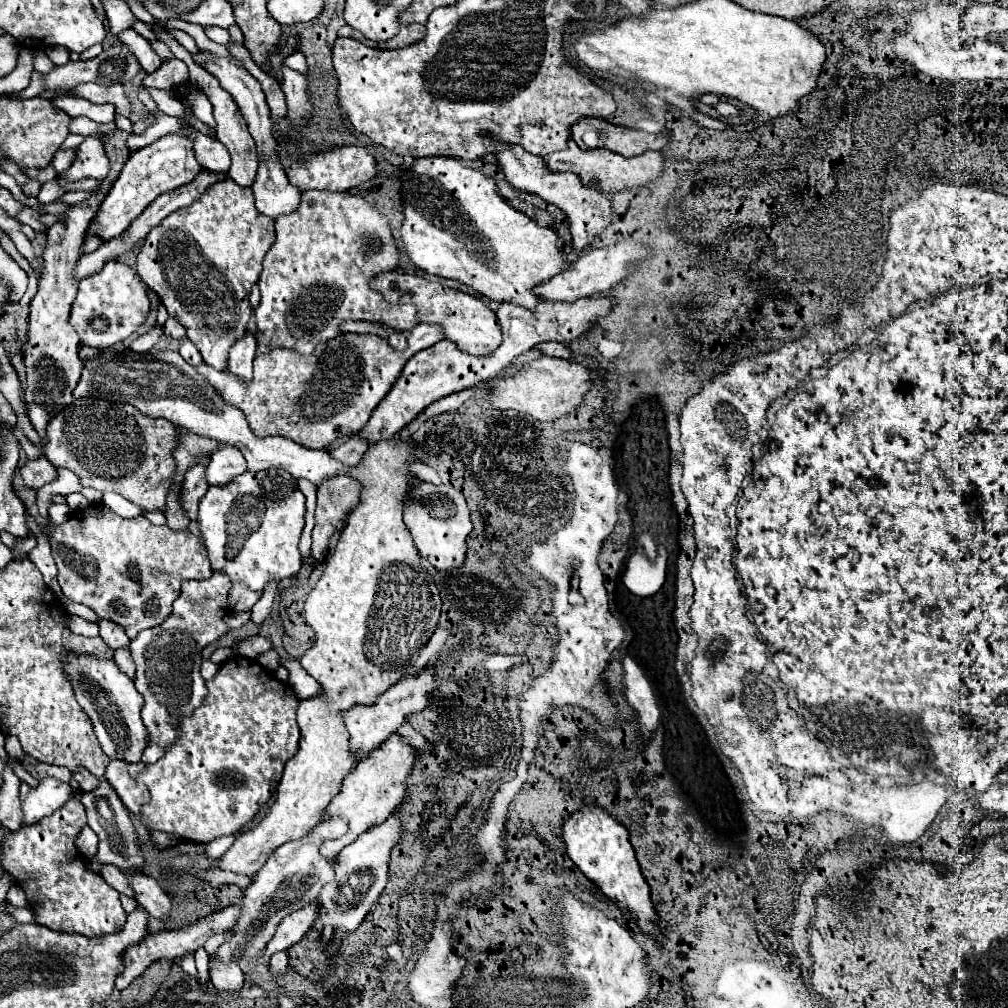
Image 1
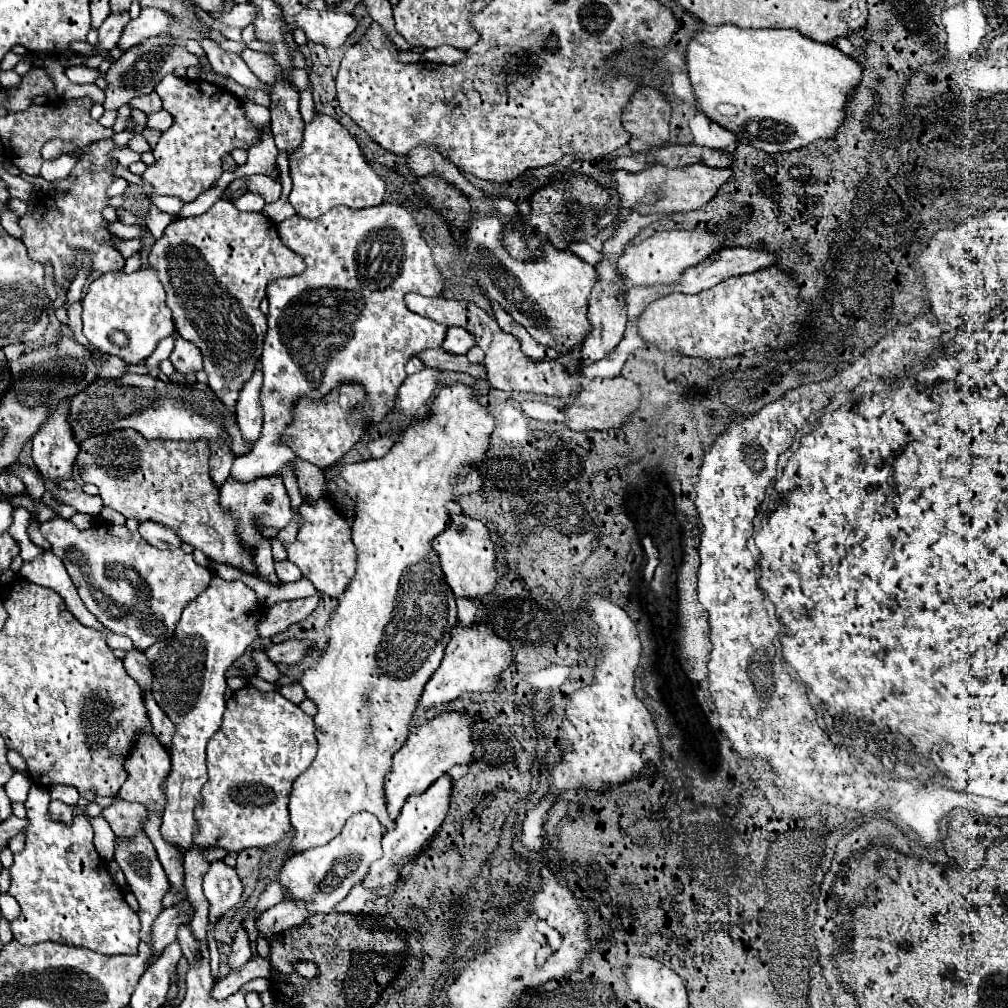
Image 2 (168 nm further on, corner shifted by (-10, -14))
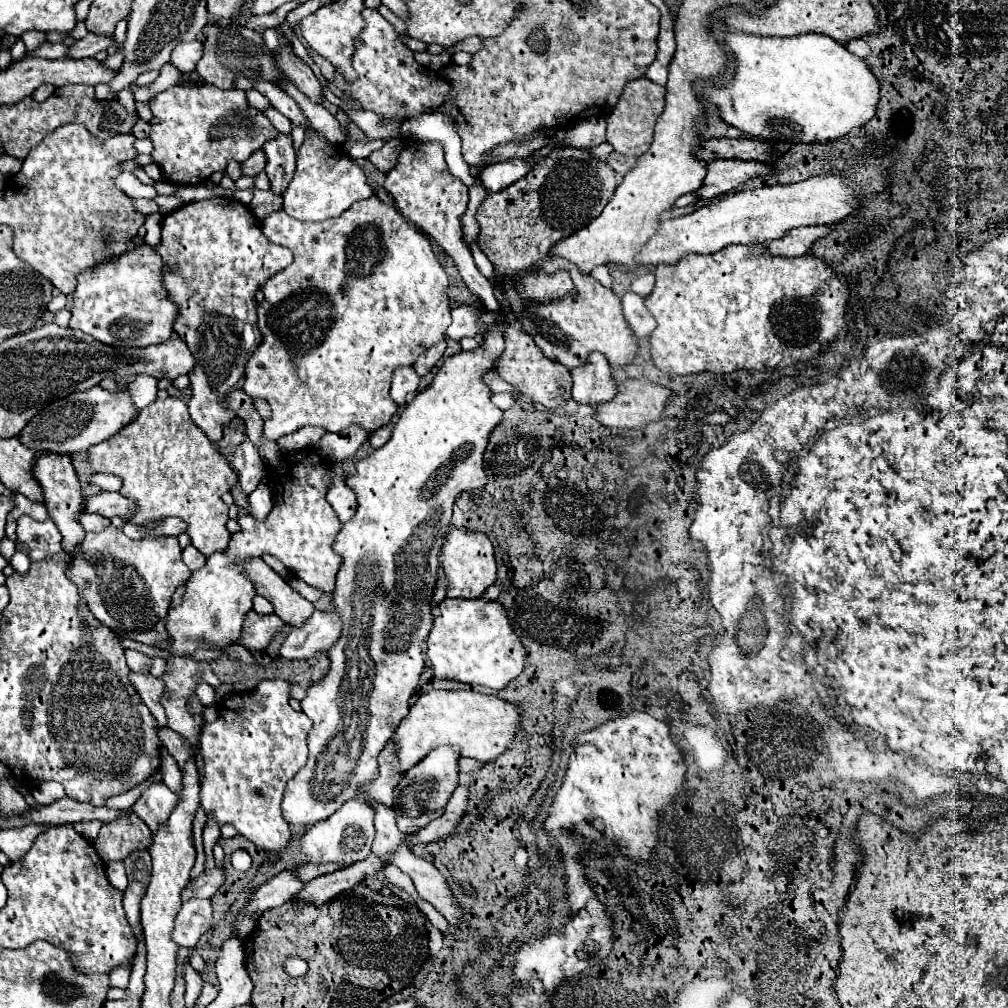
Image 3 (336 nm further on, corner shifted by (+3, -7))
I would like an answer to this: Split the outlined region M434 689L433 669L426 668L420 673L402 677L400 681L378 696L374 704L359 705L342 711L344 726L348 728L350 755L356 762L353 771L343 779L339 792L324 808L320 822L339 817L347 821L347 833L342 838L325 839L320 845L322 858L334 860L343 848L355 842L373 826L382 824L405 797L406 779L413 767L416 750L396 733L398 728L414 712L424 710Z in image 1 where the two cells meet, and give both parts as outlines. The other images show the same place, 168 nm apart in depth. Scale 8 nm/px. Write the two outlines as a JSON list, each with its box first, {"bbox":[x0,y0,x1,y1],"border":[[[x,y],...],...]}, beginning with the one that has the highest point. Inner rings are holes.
[{"bbox":[342,668,434,763],"border":[[[426,668],[420,673],[402,677],[400,681],[378,696],[374,704],[359,705],[342,711],[342,719],[344,726],[348,728],[350,755],[354,762],[359,763],[361,760],[369,757],[387,738],[390,738],[398,728],[409,718],[414,712],[424,710],[434,689],[434,673],[433,669]]]},{"bbox":[319,733,416,860],"border":[[[394,733],[387,738],[379,748],[369,754],[368,758],[356,763],[351,771],[343,779],[339,792],[332,798],[330,804],[324,808],[320,816],[320,822],[326,822],[331,818],[339,817],[347,821],[347,833],[342,838],[325,839],[320,845],[319,852],[322,858],[334,860],[343,848],[355,842],[373,826],[382,824],[395,810],[405,797],[406,779],[413,767],[416,758],[416,750],[408,742]]]}]

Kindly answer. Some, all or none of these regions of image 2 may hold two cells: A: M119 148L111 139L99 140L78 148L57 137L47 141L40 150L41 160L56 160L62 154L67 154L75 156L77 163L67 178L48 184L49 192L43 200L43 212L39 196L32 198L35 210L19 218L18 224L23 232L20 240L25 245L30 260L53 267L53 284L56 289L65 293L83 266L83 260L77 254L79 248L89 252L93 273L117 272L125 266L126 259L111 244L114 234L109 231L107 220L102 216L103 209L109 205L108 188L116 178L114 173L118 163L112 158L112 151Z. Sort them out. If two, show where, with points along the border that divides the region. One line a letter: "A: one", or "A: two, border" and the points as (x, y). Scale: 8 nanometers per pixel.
A: one

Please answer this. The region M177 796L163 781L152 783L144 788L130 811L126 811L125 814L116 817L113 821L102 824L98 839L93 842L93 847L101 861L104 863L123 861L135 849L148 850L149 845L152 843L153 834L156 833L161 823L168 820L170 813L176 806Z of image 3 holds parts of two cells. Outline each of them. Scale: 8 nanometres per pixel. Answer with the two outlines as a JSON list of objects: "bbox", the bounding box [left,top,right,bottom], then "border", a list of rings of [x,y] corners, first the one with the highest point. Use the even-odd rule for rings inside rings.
[{"bbox":[130,781,177,834],"border":[[[163,781],[152,783],[144,788],[130,811],[138,815],[155,834],[159,825],[168,820],[176,806],[177,796]]]},{"bbox":[93,811,153,861],"border":[[[126,811],[113,821],[102,824],[93,847],[101,861],[123,861],[135,849],[147,849],[153,832],[134,812]]]}]

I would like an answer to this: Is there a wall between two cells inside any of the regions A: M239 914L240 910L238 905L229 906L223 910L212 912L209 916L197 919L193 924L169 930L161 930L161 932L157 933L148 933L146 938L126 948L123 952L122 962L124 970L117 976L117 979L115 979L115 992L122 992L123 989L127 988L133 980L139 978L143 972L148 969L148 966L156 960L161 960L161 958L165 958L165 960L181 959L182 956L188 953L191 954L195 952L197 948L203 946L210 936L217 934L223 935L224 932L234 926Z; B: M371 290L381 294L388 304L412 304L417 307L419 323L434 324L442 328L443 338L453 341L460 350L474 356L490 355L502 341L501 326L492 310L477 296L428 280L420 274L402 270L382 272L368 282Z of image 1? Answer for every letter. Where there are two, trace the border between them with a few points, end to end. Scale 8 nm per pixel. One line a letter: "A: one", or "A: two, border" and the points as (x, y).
A: one
B: one

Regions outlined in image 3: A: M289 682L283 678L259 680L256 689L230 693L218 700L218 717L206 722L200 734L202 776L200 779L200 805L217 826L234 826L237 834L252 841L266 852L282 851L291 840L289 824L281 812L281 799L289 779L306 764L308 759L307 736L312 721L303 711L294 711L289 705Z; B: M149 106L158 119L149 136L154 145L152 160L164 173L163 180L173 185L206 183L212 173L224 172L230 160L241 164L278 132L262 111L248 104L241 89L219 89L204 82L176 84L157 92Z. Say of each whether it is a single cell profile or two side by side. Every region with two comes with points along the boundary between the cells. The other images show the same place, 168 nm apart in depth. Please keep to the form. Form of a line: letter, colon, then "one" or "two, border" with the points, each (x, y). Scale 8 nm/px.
A: one
B: one

